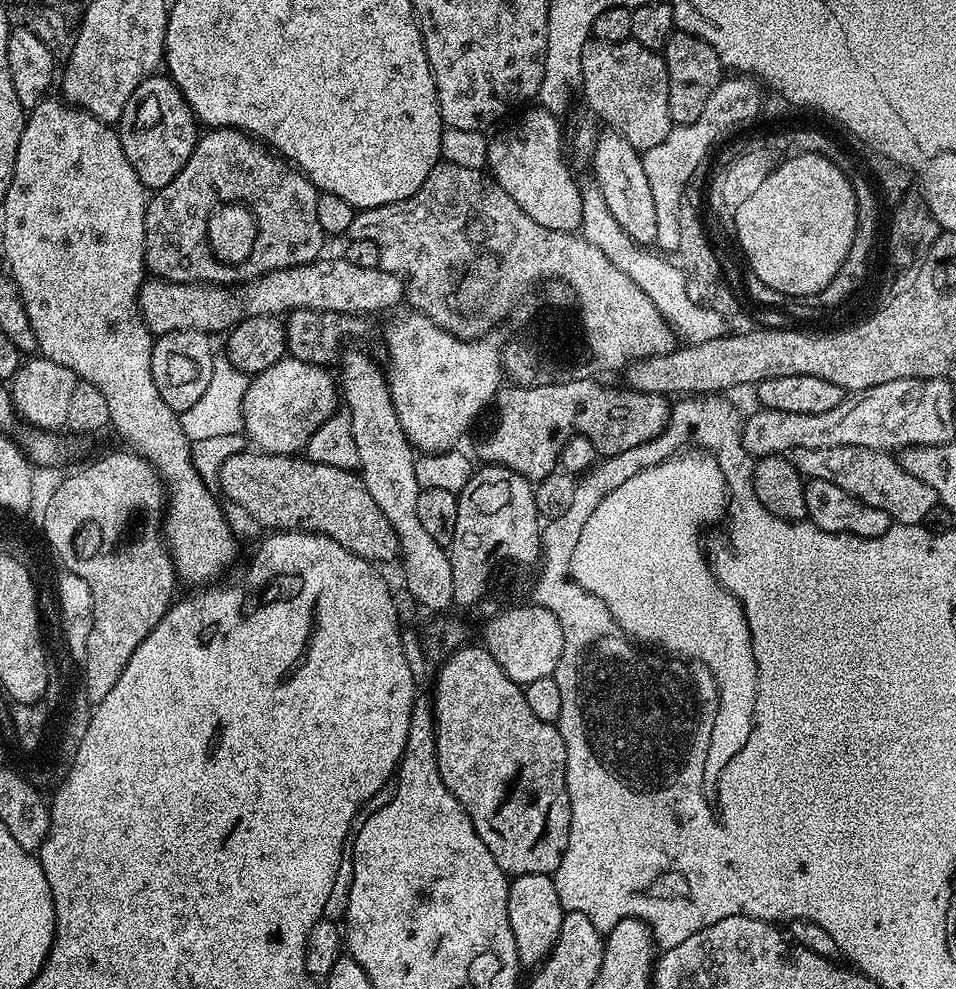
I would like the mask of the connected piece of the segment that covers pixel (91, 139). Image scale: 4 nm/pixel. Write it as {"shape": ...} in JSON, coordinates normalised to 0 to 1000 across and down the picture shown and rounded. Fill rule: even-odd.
{"shape":[[[47,99],[28,114],[23,140],[19,144],[19,156],[15,160],[15,176],[10,184],[10,192],[2,204],[4,210],[4,259],[8,262],[8,271],[13,274],[16,294],[31,324],[36,336],[41,359],[52,366],[61,366],[61,370],[69,370],[79,377],[84,384],[94,386],[105,395],[105,400],[111,402],[111,411],[115,411],[115,433],[131,445],[133,452],[141,460],[146,461],[160,473],[169,486],[174,498],[174,517],[169,522],[169,545],[174,557],[180,564],[180,572],[189,592],[218,593],[223,589],[225,582],[230,582],[247,566],[247,549],[249,543],[243,538],[235,526],[235,515],[226,508],[219,495],[219,490],[205,478],[201,470],[199,446],[190,435],[188,422],[174,406],[169,406],[169,398],[165,398],[165,390],[159,381],[159,350],[161,341],[151,329],[146,321],[146,291],[153,282],[151,269],[151,207],[153,191],[144,176],[140,176],[140,168],[132,160],[128,152],[126,134],[118,126],[109,125],[94,114],[85,109],[77,109],[66,100]]]}

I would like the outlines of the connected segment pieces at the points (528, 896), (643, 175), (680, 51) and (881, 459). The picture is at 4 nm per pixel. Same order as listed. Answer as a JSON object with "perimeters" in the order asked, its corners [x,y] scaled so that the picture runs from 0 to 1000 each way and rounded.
{"perimeters":[[[[550,884],[541,886],[531,896],[531,927],[538,940],[538,957],[545,976],[552,981],[568,976],[588,940],[592,919],[586,914],[581,889],[576,885]]],[[[632,131],[629,138],[622,139],[617,157],[619,157],[619,174],[623,177],[622,189],[633,201],[642,223],[646,224],[646,229],[663,246],[671,249],[685,248],[688,224],[681,185],[677,183],[677,174],[673,171],[673,157],[663,148],[659,148],[655,140],[639,131]]],[[[704,31],[695,43],[692,56],[699,72],[699,94],[701,95],[701,119],[704,126],[720,125],[732,120],[747,91],[751,90],[759,70],[743,42],[721,32]]],[[[872,451],[864,455],[831,455],[826,458],[828,470],[845,485],[863,485],[881,491],[885,499],[927,516],[927,520],[938,530],[964,530],[972,515],[979,511],[979,497],[964,483],[956,483],[947,475],[936,460],[918,453],[897,451]]]]}

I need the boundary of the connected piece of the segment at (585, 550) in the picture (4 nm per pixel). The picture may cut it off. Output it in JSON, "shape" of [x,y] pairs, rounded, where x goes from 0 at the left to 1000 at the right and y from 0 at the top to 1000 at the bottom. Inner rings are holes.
{"shape":[[[708,456],[688,471],[663,479],[659,487],[651,487],[651,491],[643,493],[626,516],[615,519],[613,532],[605,540],[605,552],[600,552],[595,566],[595,577],[604,590],[633,611],[654,642],[667,649],[678,649],[680,653],[688,651],[713,663],[725,663],[741,674],[749,690],[751,714],[743,730],[736,791],[749,795],[755,779],[777,758],[785,744],[792,702],[791,669],[778,615],[749,585],[738,558],[736,562],[732,555],[732,534],[749,530],[759,522],[764,506],[759,501],[757,476],[749,468],[748,460],[720,456]]]}

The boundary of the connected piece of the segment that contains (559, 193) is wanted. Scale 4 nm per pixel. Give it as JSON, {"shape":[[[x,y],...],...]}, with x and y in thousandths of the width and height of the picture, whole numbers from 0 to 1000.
{"shape":[[[568,107],[560,108],[512,143],[509,167],[517,183],[559,224],[572,232],[601,236],[609,230],[611,194],[590,164],[585,118]]]}

